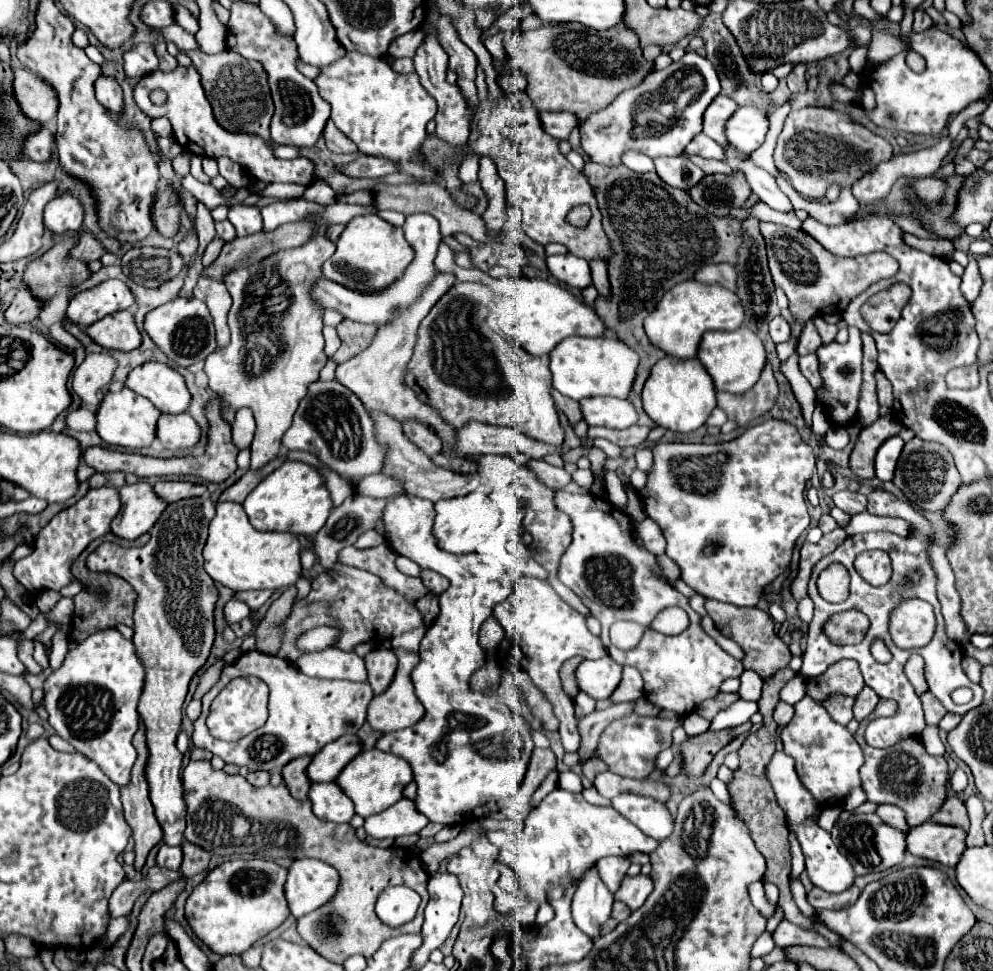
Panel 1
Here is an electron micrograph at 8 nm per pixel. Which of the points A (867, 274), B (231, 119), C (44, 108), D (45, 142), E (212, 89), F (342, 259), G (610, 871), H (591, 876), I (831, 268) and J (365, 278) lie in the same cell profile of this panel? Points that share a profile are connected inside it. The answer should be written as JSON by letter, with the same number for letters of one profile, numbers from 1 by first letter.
{"A":1,"B":2,"C":3,"D":4,"E":2,"F":5,"G":6,"H":7,"I":1,"J":5}

